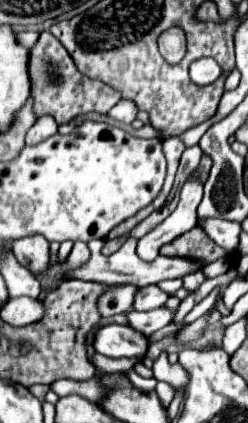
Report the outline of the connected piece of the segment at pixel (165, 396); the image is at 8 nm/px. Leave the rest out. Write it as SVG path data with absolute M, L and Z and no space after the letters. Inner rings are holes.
M159 381L156 385L155 391L163 405L168 407L174 398L174 389L169 384Z

